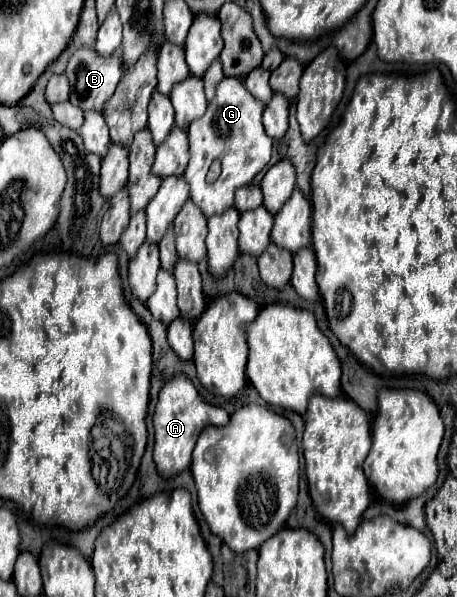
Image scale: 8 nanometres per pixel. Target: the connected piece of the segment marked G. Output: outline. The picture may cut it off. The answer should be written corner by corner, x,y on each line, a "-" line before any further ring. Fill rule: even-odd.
223,78
223,82
217,86
217,98
209,102
207,112
195,122
191,122
187,130
191,144
191,160
185,170
185,182
191,188
191,200
203,210
205,218
221,214
221,210
233,206
235,190
245,184
251,184
253,178
271,160
273,140
263,130
263,108
265,104
257,102
249,94
241,78
-
213,160
221,162
221,174
217,176
217,180
209,182
207,172

